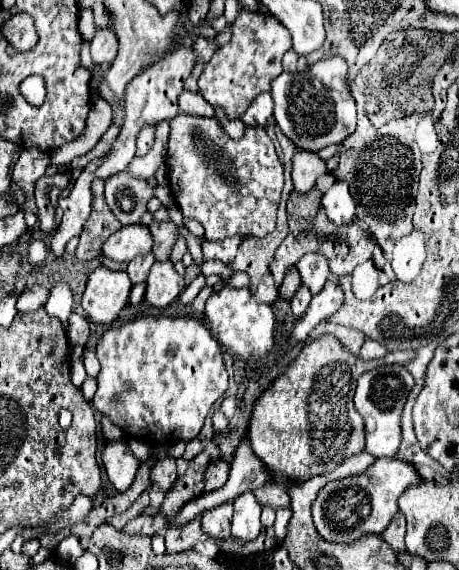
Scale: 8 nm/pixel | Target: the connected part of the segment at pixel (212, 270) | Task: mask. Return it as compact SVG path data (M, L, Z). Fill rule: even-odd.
M209 260L201 266L201 272L206 278L214 274L219 275L223 281L227 281L230 279L231 274L234 273L234 270L229 265L226 265L221 261Z

